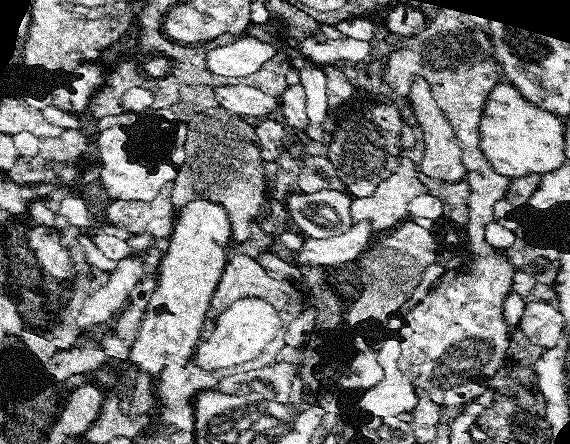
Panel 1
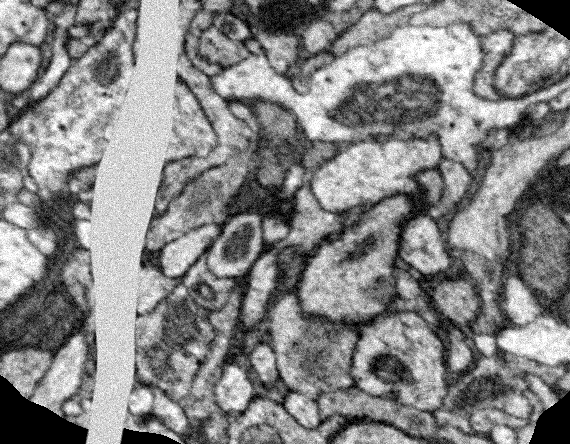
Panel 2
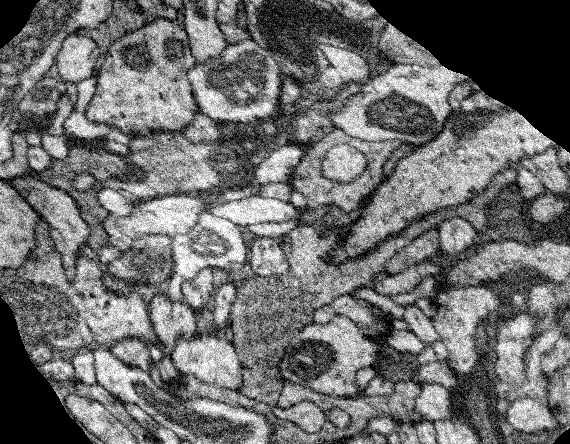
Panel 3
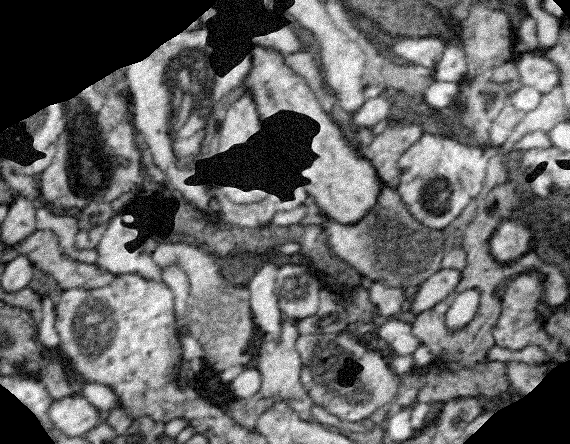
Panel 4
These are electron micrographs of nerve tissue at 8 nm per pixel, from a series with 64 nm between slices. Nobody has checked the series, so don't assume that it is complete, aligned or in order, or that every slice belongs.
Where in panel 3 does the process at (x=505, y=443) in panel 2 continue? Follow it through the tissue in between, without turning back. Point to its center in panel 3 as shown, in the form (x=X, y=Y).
(x=426, y=432)

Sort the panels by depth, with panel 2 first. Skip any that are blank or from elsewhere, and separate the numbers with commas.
2, 4, 1, 3

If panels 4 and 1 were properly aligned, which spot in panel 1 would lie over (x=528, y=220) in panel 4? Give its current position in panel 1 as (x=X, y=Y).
(x=126, y=65)

